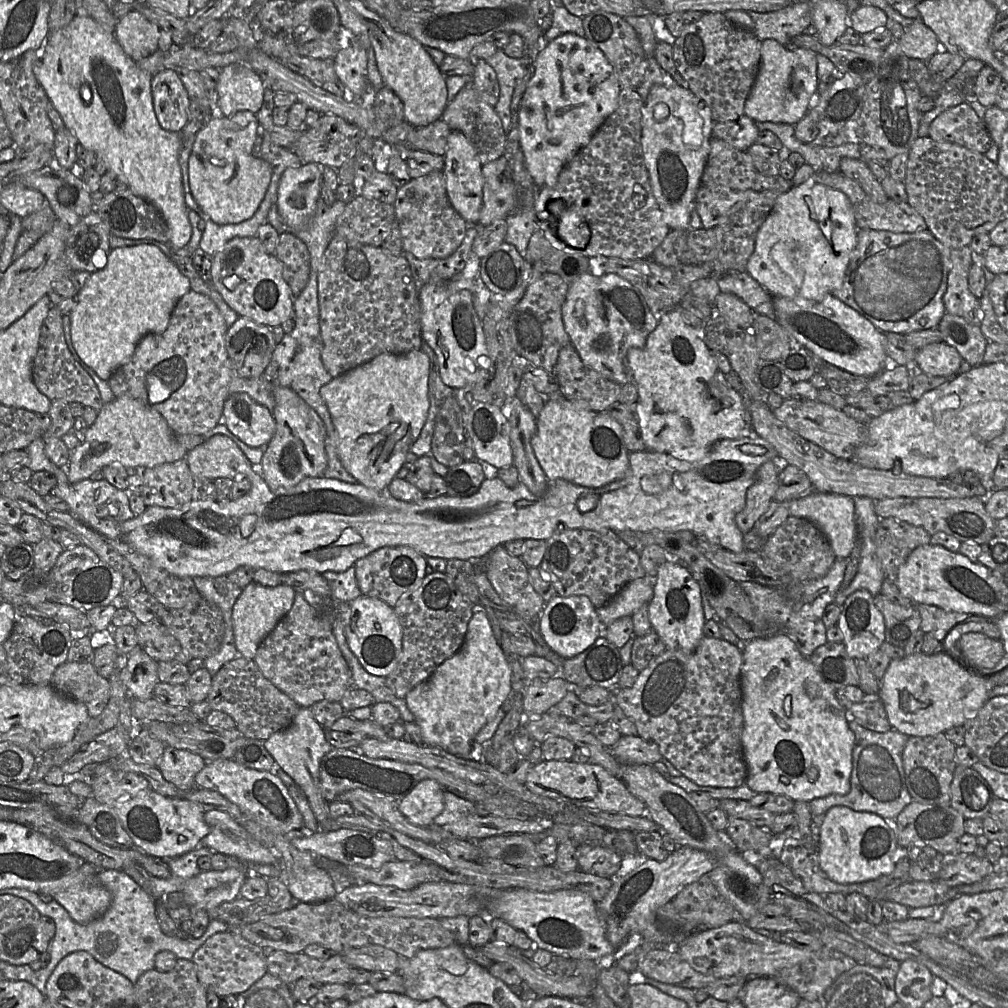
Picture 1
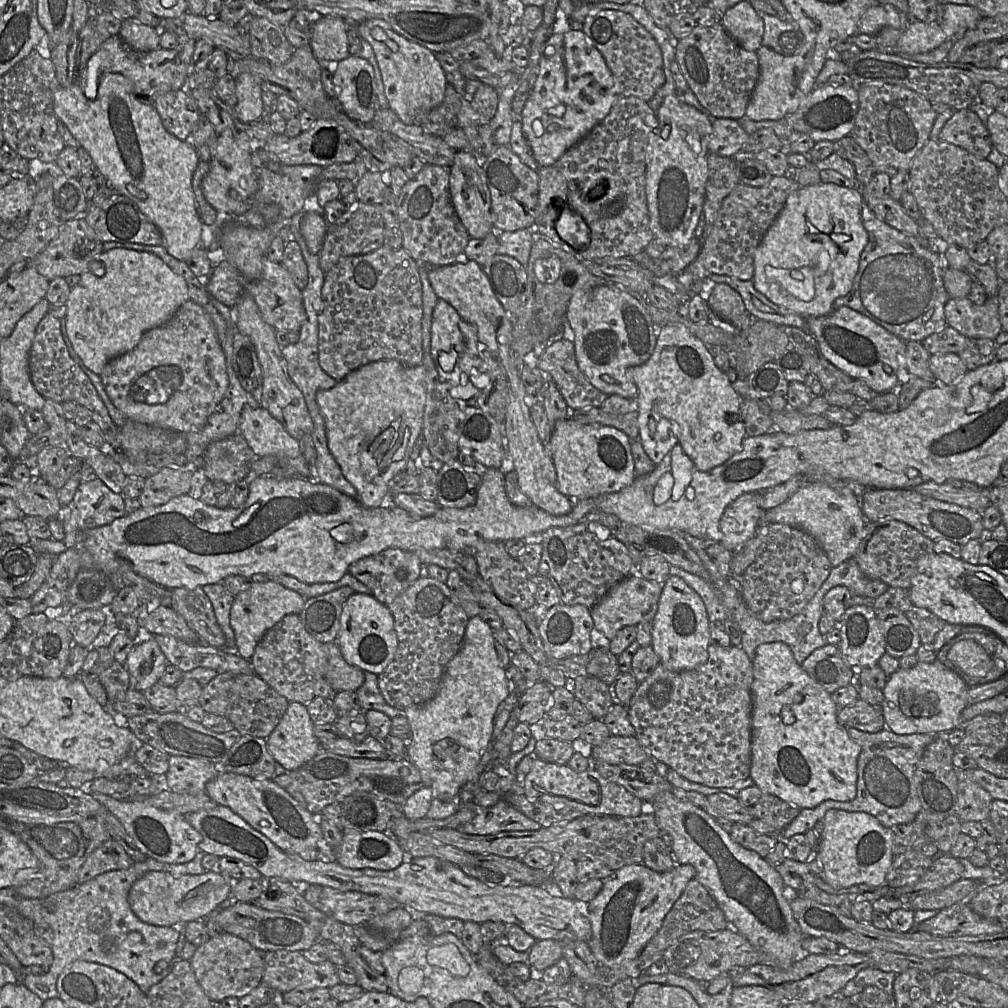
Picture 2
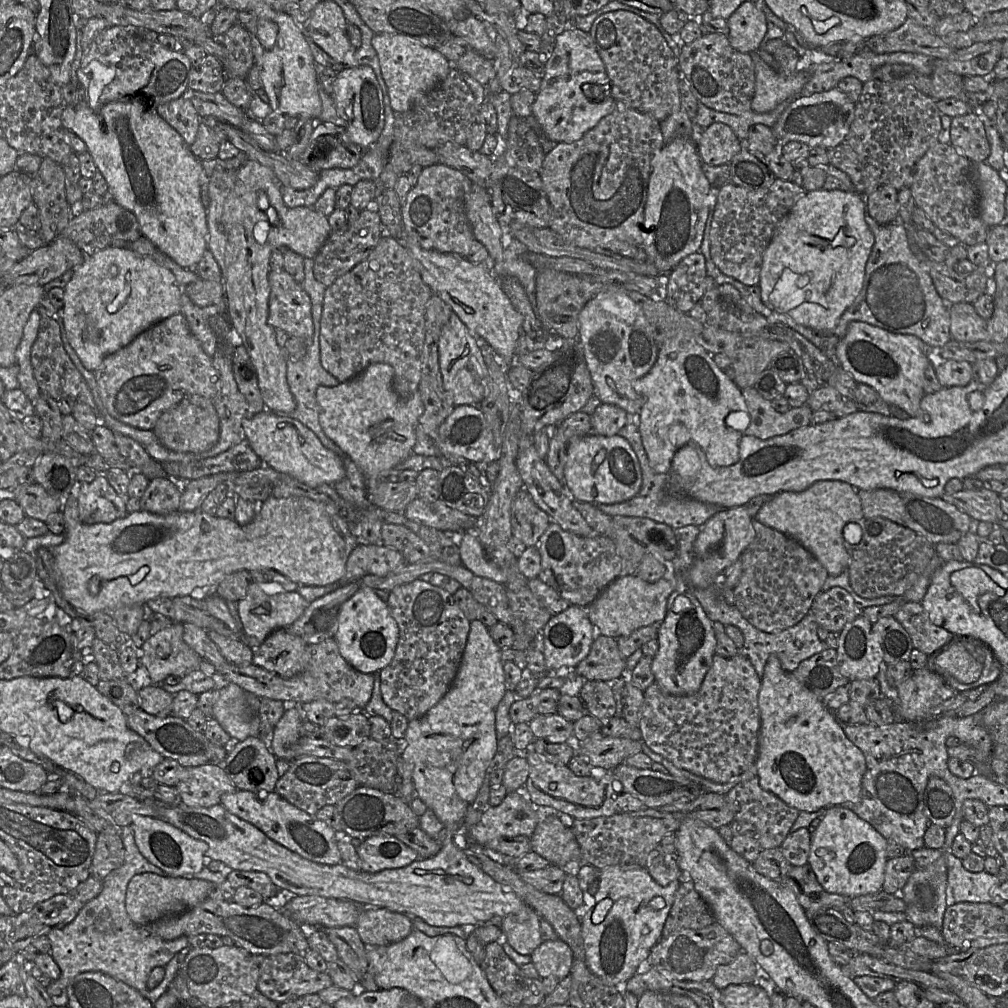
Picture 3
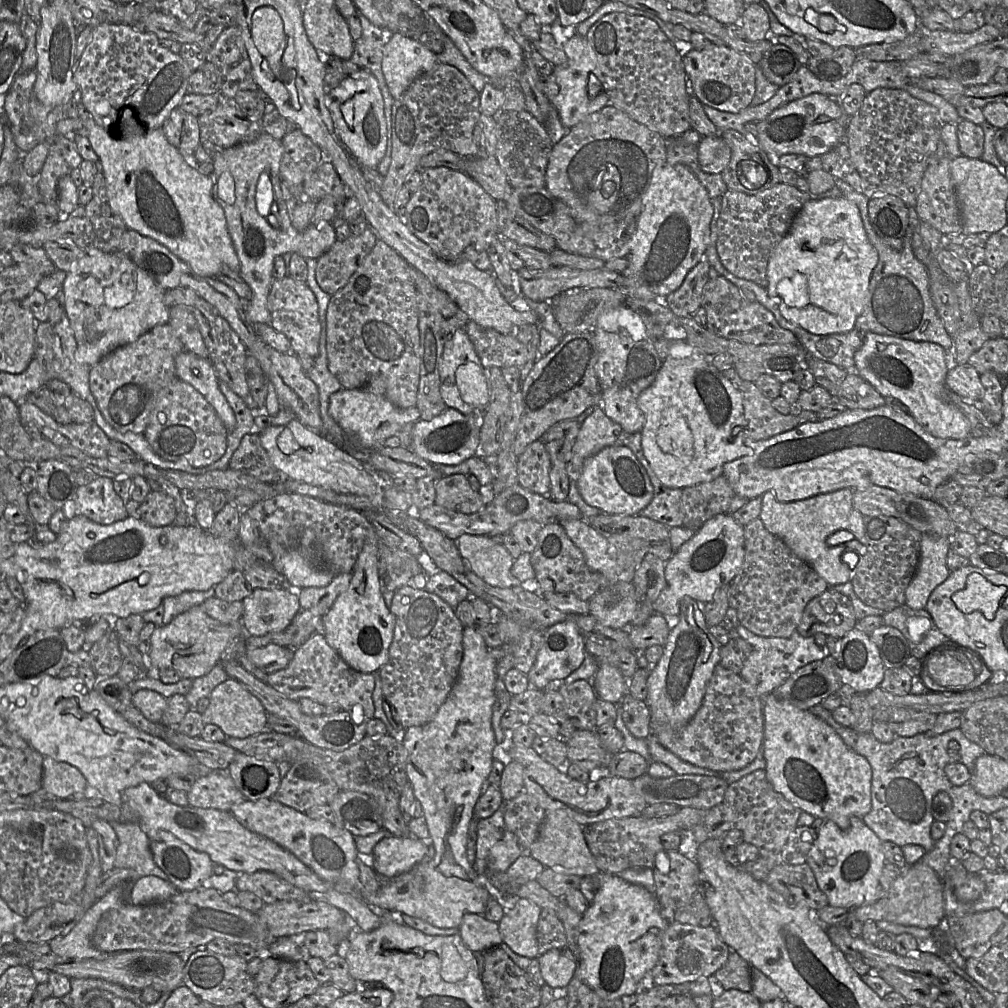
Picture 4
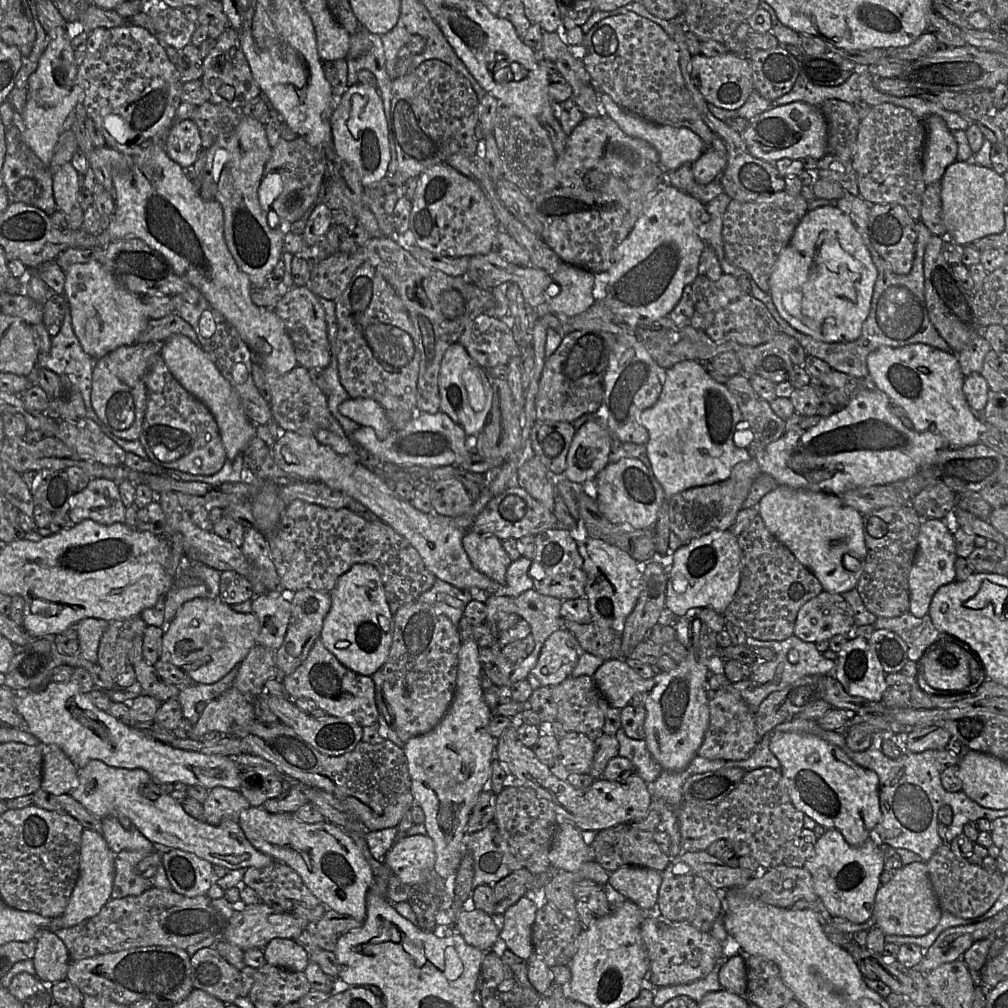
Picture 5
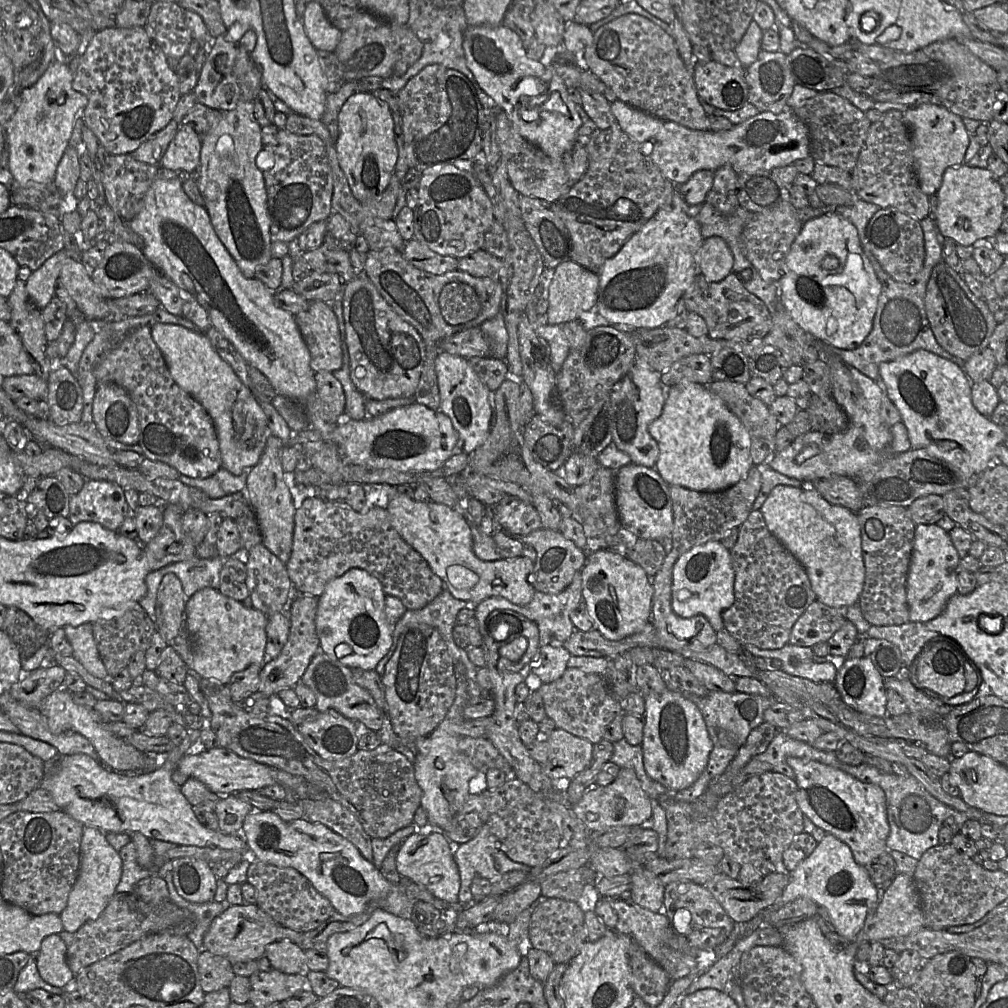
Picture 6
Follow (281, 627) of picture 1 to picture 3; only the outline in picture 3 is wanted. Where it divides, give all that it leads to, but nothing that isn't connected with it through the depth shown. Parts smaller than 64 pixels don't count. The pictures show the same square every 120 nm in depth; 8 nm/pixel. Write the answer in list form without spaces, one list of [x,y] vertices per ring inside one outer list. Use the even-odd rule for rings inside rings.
[[[280,628],[269,634],[253,651],[253,664],[290,678],[303,669],[303,656],[306,642],[286,628]]]

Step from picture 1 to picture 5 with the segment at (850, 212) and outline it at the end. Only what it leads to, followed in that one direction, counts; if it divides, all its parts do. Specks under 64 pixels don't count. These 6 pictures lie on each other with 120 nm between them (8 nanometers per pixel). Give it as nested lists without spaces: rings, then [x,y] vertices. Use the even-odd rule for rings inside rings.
[[[828,205],[803,216],[773,267],[768,292],[780,316],[794,329],[823,342],[852,342],[862,333],[877,276],[851,219]]]

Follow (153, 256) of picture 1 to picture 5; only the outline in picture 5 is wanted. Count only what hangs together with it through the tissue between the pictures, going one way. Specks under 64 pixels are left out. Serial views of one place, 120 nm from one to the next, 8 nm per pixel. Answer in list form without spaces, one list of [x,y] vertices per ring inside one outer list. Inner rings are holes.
[[[100,261],[77,263],[65,271],[64,294],[71,313],[72,327],[83,350],[94,360],[105,356],[120,346],[135,344],[149,319],[144,313],[142,296],[129,292],[120,285]]]

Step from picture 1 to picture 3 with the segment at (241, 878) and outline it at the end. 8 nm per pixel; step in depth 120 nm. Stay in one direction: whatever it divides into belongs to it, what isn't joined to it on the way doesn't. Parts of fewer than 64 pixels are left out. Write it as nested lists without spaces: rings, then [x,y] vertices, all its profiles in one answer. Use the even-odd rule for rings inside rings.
[[[141,873],[133,876],[126,891],[126,912],[137,926],[148,926],[162,917],[180,914],[208,898],[219,888],[213,883],[185,877],[159,876],[154,873]]]

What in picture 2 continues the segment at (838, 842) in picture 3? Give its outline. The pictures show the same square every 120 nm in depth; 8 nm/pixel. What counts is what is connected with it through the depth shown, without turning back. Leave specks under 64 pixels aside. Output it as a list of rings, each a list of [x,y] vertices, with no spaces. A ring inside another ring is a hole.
[[[830,809],[824,816],[817,859],[822,865],[822,879],[835,889],[856,884],[881,886],[892,865],[892,828],[884,827],[875,817],[865,812]]]

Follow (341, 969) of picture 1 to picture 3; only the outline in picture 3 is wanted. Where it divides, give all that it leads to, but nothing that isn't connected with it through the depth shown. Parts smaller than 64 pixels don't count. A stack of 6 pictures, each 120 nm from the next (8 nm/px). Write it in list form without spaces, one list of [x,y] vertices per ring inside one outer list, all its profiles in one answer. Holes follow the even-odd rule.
[[[299,954],[265,956],[259,966],[257,989],[277,1004],[318,993],[331,985],[333,981],[327,972],[311,969]]]

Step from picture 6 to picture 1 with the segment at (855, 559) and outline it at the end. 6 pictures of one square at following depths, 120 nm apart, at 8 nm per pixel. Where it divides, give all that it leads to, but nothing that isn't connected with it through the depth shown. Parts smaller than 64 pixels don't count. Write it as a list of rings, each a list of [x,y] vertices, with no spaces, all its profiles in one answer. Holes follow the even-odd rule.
[[[812,492],[791,501],[789,515],[815,524],[828,539],[836,559],[847,559],[858,541],[858,529],[853,498],[837,494]]]

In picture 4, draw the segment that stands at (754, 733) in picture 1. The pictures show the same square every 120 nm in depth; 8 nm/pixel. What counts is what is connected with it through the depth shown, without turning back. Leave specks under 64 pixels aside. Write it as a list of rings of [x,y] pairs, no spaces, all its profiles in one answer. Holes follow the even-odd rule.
[[[773,694],[763,697],[766,777],[773,789],[800,810],[815,818],[831,820],[842,830],[850,827],[850,818],[863,818],[871,810],[872,769],[865,757],[849,748],[836,731],[810,710],[795,707]]]

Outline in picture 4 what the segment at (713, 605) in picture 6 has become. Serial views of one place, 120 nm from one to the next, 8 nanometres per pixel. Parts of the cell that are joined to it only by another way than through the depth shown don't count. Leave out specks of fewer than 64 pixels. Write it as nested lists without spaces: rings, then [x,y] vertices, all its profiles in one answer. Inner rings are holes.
[[[719,514],[711,518],[667,561],[665,585],[653,604],[654,613],[678,615],[680,601],[685,597],[705,603],[712,601],[716,591],[729,585],[740,571],[744,554],[744,526],[731,514]]]

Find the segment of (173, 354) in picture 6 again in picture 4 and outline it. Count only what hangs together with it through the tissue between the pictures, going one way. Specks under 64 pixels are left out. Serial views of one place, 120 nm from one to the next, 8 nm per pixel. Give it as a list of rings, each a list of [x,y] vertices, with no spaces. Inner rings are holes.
[[[184,350],[175,358],[176,376],[193,386],[214,408],[225,429],[229,432],[236,424],[232,408],[218,386],[218,377],[209,359]]]

